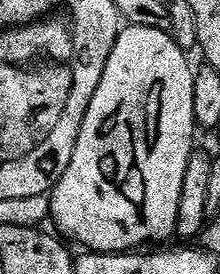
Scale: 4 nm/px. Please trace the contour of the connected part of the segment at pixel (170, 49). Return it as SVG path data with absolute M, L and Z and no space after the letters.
M136 25L120 28L101 83L89 103L89 111L85 111L73 159L69 159L65 175L49 194L50 220L55 221L64 238L72 237L92 253L116 254L150 246L150 241L163 241L175 233L181 183L185 183L185 167L193 152L191 140L197 134L193 111L195 69L187 57L166 29Z

